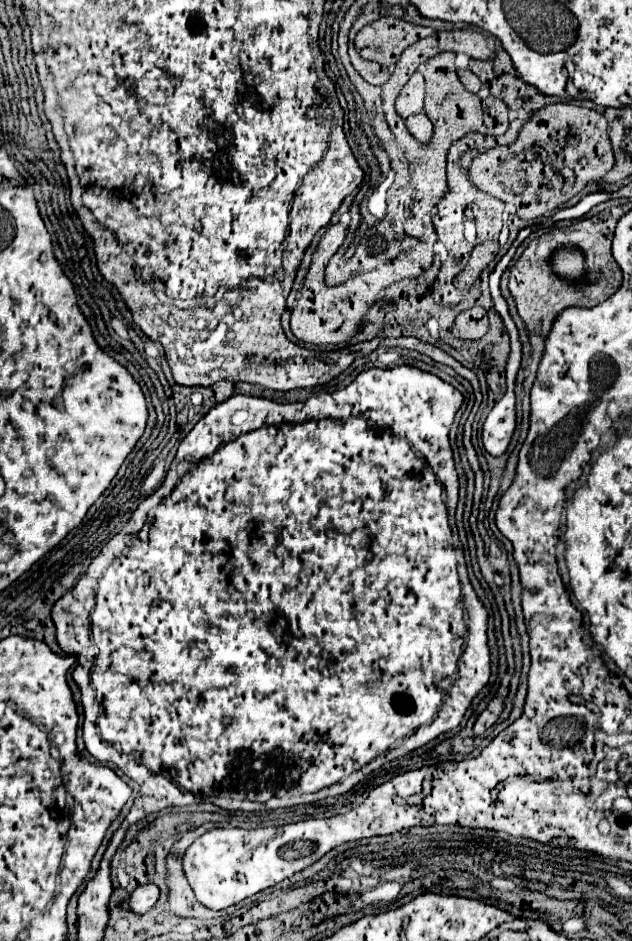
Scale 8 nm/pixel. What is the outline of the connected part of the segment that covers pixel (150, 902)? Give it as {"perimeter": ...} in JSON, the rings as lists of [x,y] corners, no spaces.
{"perimeter":[[[144,884],[134,890],[130,898],[130,910],[144,914],[158,902],[158,896],[160,896],[160,888],[156,884]]]}

